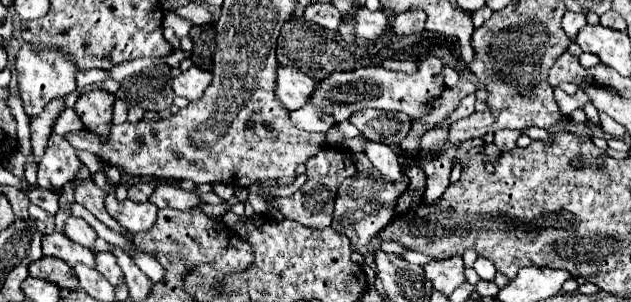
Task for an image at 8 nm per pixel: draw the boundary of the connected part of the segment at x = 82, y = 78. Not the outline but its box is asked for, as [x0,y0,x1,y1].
[76,69,110,88]

